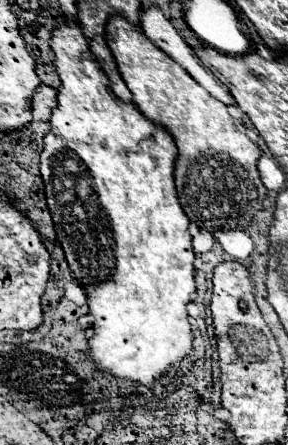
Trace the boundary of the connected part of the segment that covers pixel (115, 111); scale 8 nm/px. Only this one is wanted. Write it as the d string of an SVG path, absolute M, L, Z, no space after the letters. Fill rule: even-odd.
M62 19L58 23L58 29L52 33L50 47L56 55L54 65L56 65L56 71L60 75L62 87L58 89L58 107L50 115L50 133L44 135L44 149L40 153L40 173L42 173L42 179L44 179L46 205L48 205L48 211L52 215L52 221L54 221L56 239L58 239L62 251L64 251L64 259L68 263L68 269L72 271L72 277L86 291L88 315L92 317L92 323L90 323L92 337L88 337L86 353L88 353L92 365L96 367L96 371L100 371L102 375L110 373L114 379L130 379L134 383L154 387L160 377L164 377L174 365L178 365L192 351L192 329L190 329L190 323L188 323L186 305L196 291L194 249L192 249L192 237L188 233L188 217L184 215L180 201L176 197L176 189L174 189L172 173L174 173L174 161L176 161L176 145L174 145L170 133L166 133L166 129L162 129L160 125L154 125L152 121L144 119L142 113L132 103L122 103L120 99L114 97L114 93L108 87L108 77L96 65L96 61L94 61L94 57L88 49L88 43L86 43L86 39L84 39L76 21Z

